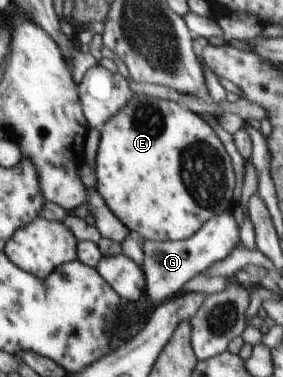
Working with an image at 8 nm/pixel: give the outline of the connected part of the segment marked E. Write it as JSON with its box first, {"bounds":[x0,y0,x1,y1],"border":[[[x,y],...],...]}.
{"bounds":[94,94,236,241],"border":[[[133,94],[132,99],[116,115],[113,115],[101,131],[97,158],[94,167],[96,175],[95,189],[104,199],[108,209],[128,227],[129,231],[137,231],[144,239],[156,241],[185,240],[192,237],[211,217],[228,213],[235,206],[234,189],[236,189],[236,176],[230,155],[226,152],[222,141],[214,129],[204,119],[192,110],[184,109],[178,102],[163,100],[157,96]]]}

